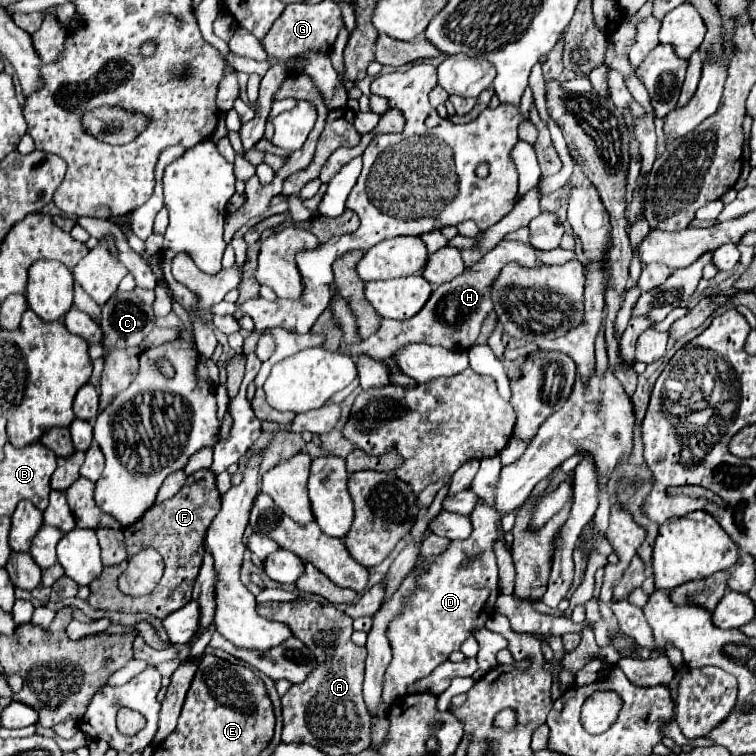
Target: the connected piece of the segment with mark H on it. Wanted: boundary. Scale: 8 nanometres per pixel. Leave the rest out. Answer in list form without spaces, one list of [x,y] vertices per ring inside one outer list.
[[[501,241],[493,251],[489,251],[487,255],[483,255],[483,259],[477,261],[473,267],[469,267],[465,273],[461,273],[459,277],[455,277],[455,279],[449,281],[449,283],[439,285],[439,287],[431,293],[427,305],[425,305],[415,317],[411,317],[411,319],[407,319],[407,321],[383,319],[383,321],[381,321],[381,327],[379,327],[379,331],[377,331],[375,335],[363,339],[359,345],[351,345],[351,347],[341,345],[341,347],[345,349],[345,353],[351,353],[351,355],[367,353],[367,355],[371,355],[371,357],[375,357],[375,359],[381,359],[381,361],[391,361],[391,357],[393,357],[401,347],[411,345],[411,343],[441,345],[441,347],[451,349],[451,351],[469,351],[471,347],[475,347],[475,341],[477,341],[477,337],[479,337],[479,333],[481,333],[483,321],[485,321],[487,315],[493,311],[493,301],[491,301],[493,281],[499,277],[501,269],[503,269],[505,265],[509,265],[509,263],[517,263],[517,265],[521,265],[521,267],[535,267],[535,265],[537,265],[537,259],[535,259],[533,247],[531,247],[531,245],[523,245],[521,241]]]

